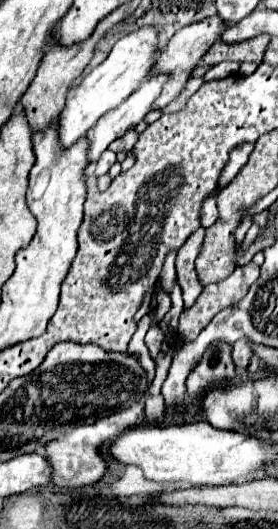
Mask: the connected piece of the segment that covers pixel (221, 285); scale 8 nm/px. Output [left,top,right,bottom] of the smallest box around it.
[178,262,261,341]

